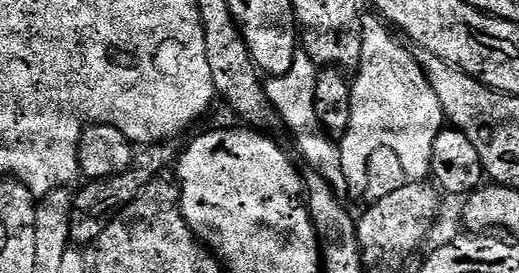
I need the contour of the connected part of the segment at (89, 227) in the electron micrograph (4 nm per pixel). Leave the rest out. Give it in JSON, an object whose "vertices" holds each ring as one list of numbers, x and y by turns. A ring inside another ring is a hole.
{"vertices":[[167,140,157,144,147,145,145,148,139,149,134,156,134,164,126,169,122,174,117,174,111,178,95,178,85,183,79,194,73,195,74,207,70,213,70,240,74,244,93,244,100,236,100,232,104,232,104,228,108,228,108,224,112,224,112,220,120,211,125,208,128,203,140,191,163,173,165,166,173,167,176,159,179,157,179,147,174,147,173,141]]}

